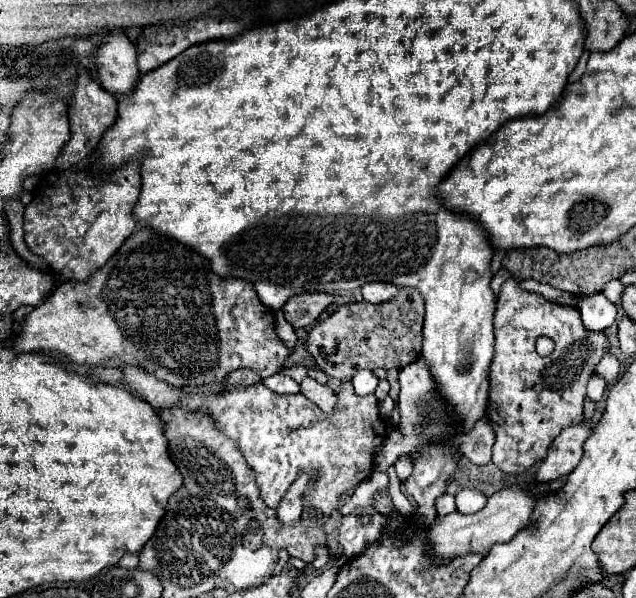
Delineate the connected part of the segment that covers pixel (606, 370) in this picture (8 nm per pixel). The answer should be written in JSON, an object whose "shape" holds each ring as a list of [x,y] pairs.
{"shape":[[[606,352],[606,356],[602,358],[602,362],[596,368],[596,374],[604,376],[604,380],[608,384],[614,384],[616,378],[618,378],[618,374],[620,374],[620,362],[616,360],[616,356],[610,354],[610,352]]]}

